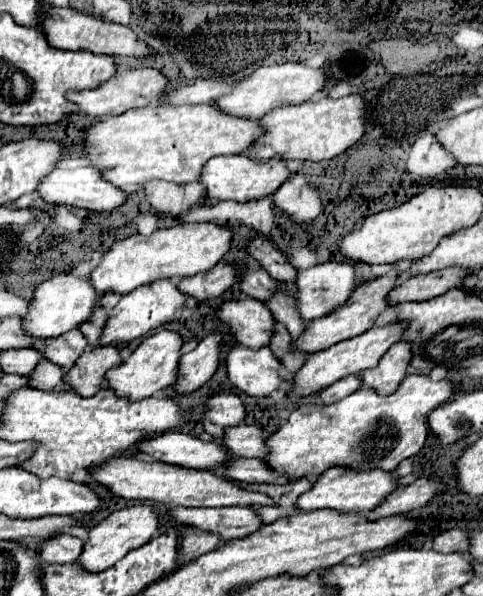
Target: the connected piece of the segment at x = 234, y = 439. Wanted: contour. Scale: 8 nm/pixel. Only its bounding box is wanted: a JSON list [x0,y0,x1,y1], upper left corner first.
[218,424,268,458]

